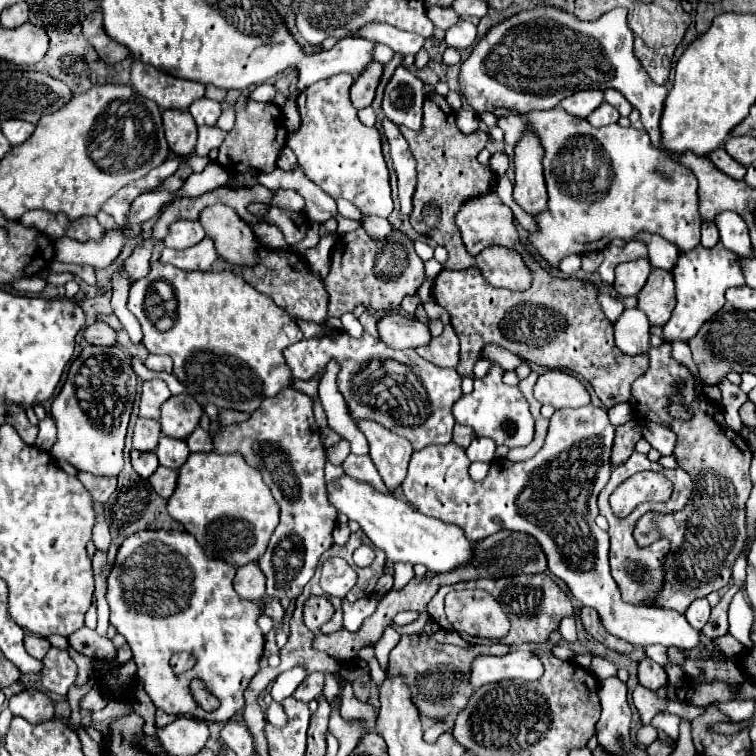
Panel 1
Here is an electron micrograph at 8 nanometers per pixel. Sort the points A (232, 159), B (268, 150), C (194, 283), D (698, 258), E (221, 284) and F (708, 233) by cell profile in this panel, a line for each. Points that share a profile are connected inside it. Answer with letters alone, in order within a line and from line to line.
A B
C E
D
F

